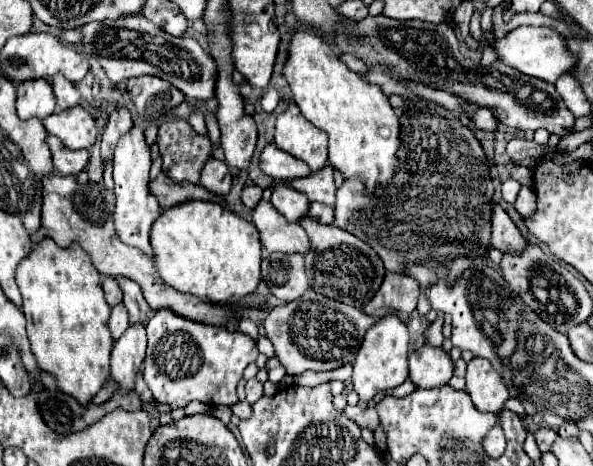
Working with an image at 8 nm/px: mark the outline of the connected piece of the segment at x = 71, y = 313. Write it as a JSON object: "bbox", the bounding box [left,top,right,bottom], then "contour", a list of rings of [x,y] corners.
{"bbox":[16,237,112,405],"contour":[[[44,237],[32,251],[18,263],[16,283],[22,293],[22,311],[28,321],[28,339],[32,345],[32,353],[38,361],[38,367],[56,377],[58,387],[76,397],[82,405],[86,405],[104,385],[110,375],[110,351],[112,337],[108,331],[110,307],[104,301],[102,285],[96,267],[90,257],[80,249],[80,245],[72,243],[70,247],[58,247],[50,237]]]}

